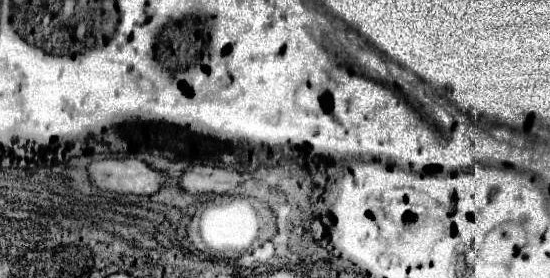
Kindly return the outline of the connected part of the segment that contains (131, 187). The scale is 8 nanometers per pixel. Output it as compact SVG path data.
M133 157L93 161L87 169L91 175L91 183L99 191L113 191L113 193L153 195L161 187L165 187L171 179L167 171L155 169L149 163Z

